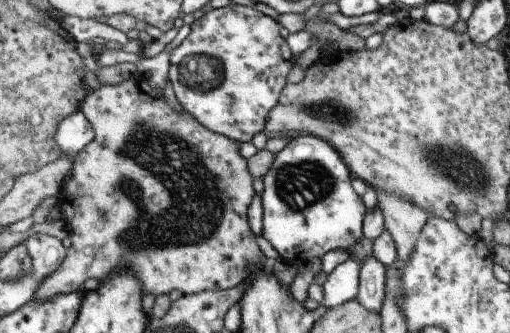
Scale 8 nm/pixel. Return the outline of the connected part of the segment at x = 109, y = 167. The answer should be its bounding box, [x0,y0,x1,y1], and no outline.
[32,77,269,300]

